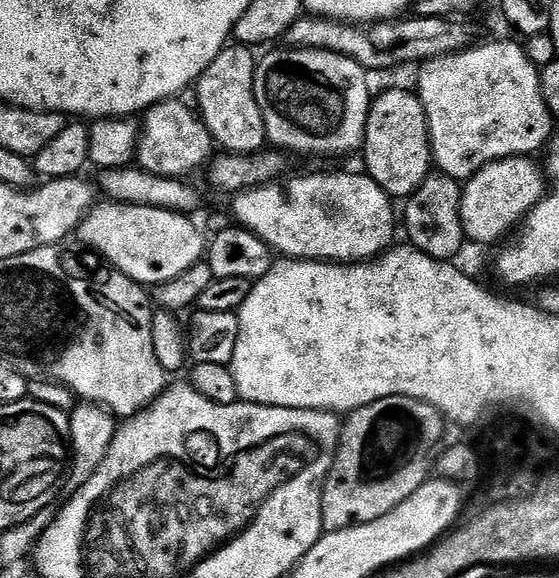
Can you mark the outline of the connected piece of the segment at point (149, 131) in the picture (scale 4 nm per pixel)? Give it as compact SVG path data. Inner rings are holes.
M173 98L163 100L143 113L140 138L136 141L135 163L144 171L155 176L188 178L191 172L198 171L200 167L203 169L209 163L214 149L213 138L199 111L189 104L184 98Z

